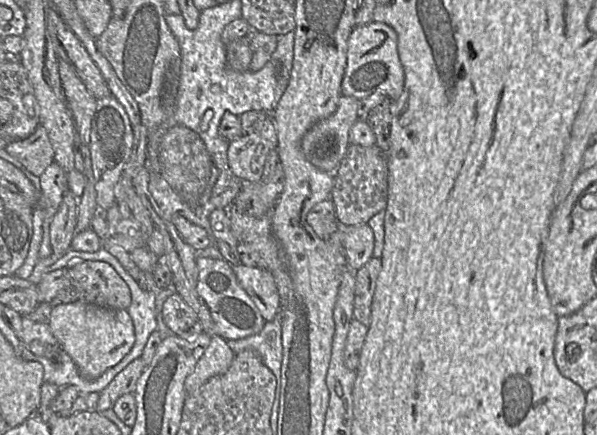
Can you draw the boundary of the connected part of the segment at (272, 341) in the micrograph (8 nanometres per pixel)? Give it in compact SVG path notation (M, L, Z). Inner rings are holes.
M279 319L267 321L258 334L229 339L227 343L236 354L246 349L255 351L279 381L283 359L282 325Z

